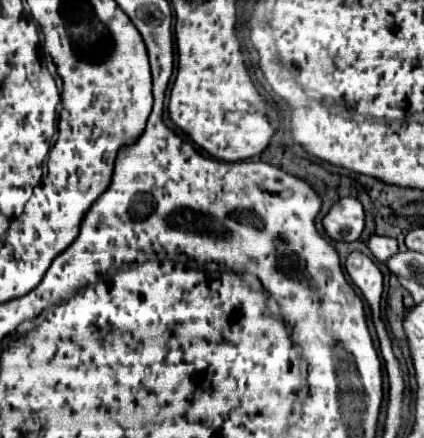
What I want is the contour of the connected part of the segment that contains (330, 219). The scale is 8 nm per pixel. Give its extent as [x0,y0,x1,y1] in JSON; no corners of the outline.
[323,199,365,241]

